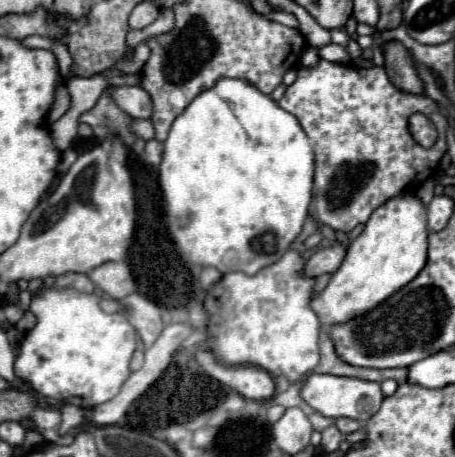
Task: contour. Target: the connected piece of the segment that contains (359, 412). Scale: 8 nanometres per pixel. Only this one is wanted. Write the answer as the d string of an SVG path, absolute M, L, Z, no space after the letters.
M312 373L302 385L302 399L324 417L350 417L358 421L368 421L380 409L380 383Z

